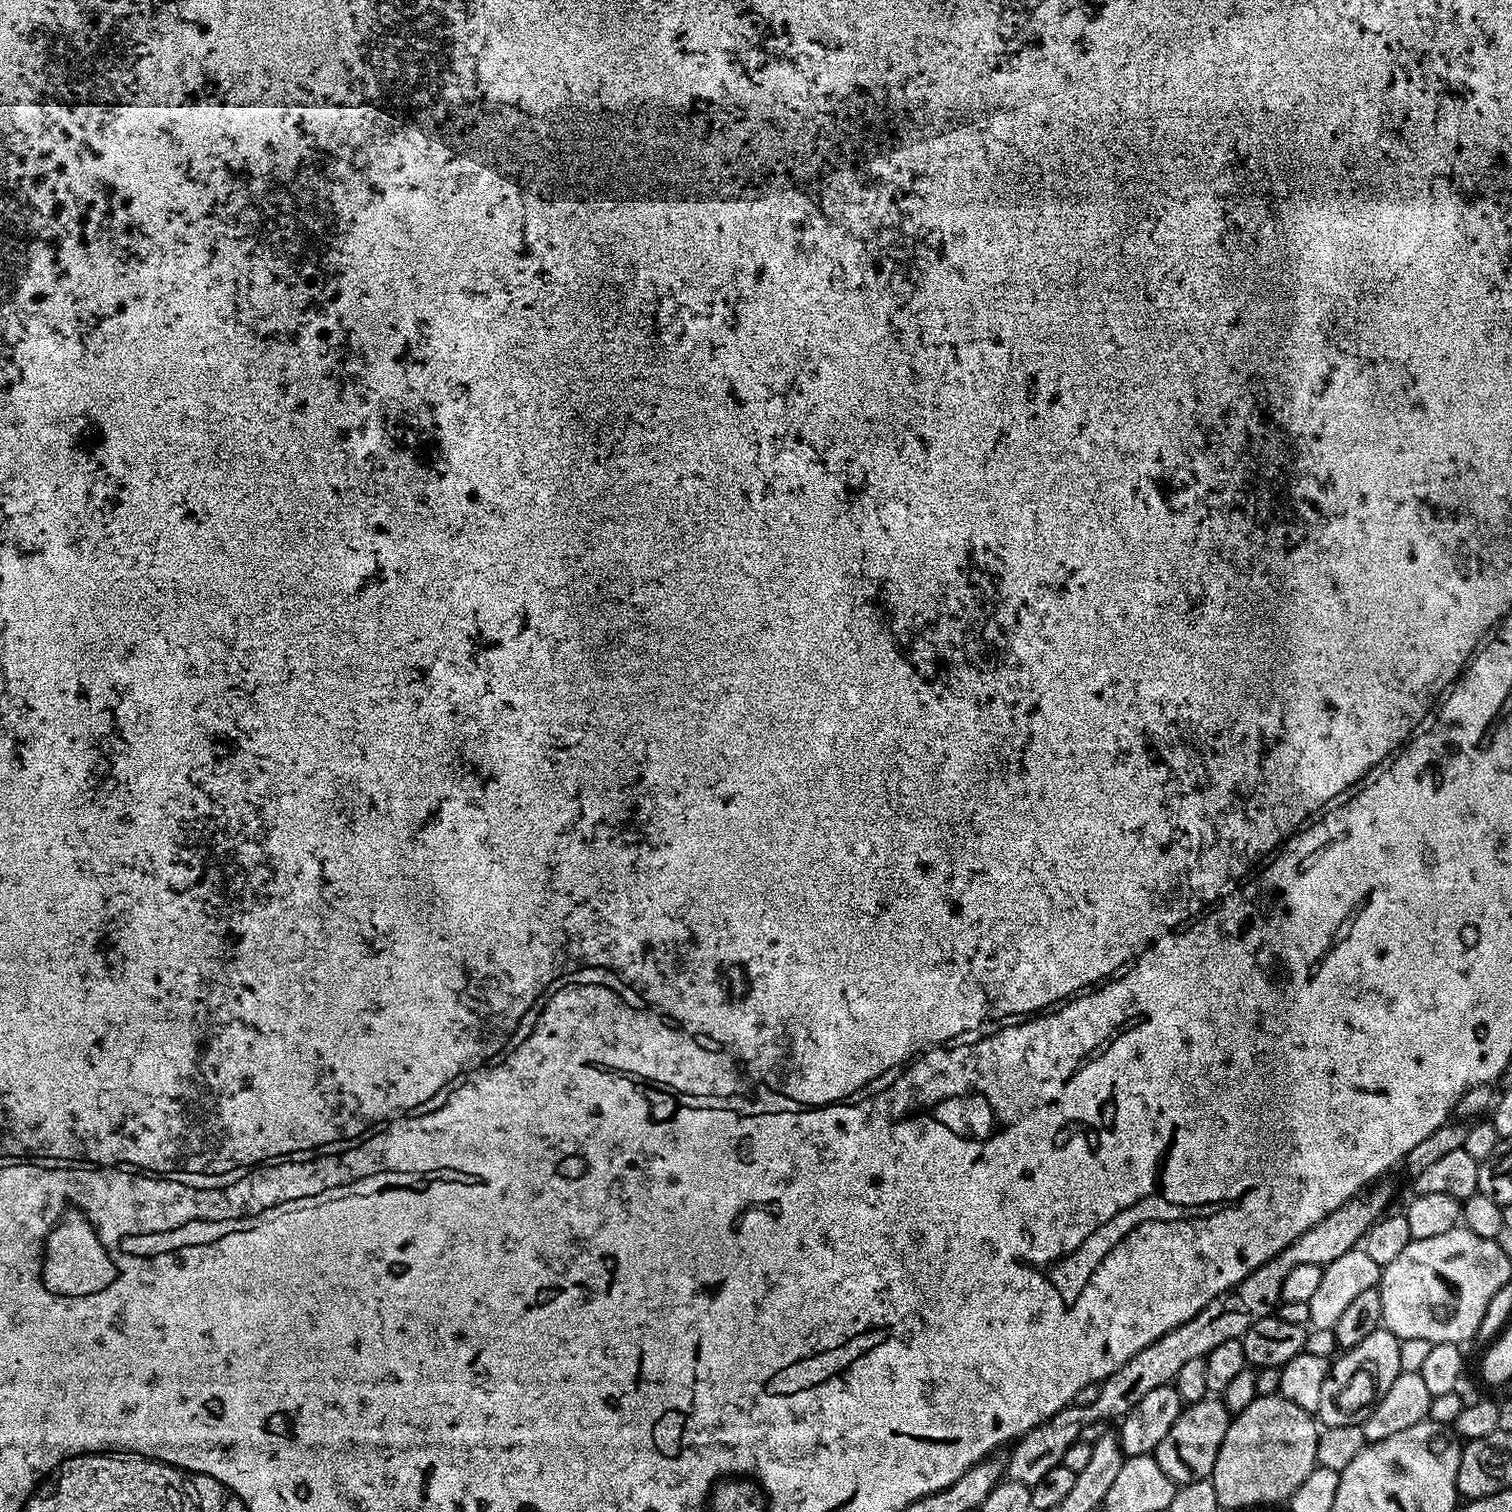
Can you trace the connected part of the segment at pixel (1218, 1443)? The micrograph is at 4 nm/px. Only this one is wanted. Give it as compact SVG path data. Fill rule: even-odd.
M1212 1394L1181 1407L1174 1426L1170 1426L1166 1438L1158 1442L1154 1453L1166 1478L1170 1478L1178 1486L1209 1479L1214 1470L1214 1462L1218 1462L1218 1450L1222 1450L1226 1430L1232 1425L1232 1418L1233 1413L1228 1411L1223 1399Z

